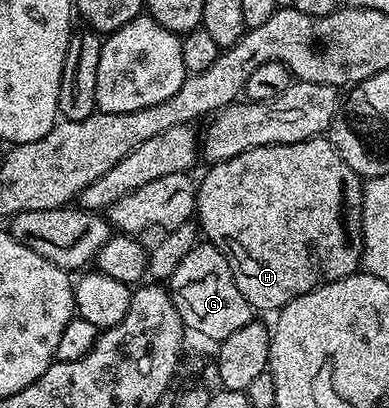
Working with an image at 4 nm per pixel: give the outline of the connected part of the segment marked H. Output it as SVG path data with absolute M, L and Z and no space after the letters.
M313 136L305 142L293 142L292 144L270 144L269 146L261 146L253 150L245 150L241 154L237 154L228 160L222 160L220 164L211 164L208 172L204 174L203 181L200 179L197 184L197 195L195 197L195 210L197 213L197 224L201 229L202 235L205 237L206 243L212 244L214 248L229 262L229 266L233 270L233 278L237 282L237 290L241 290L241 294L251 303L252 309L259 310L264 308L265 311L274 313L276 310L285 307L289 302L293 302L293 298L297 298L301 294L305 294L314 288L320 288L323 284L328 284L334 280L340 280L346 276L350 276L352 272L360 267L361 257L363 255L363 222L361 219L361 177L352 170L345 162L345 158L341 158L341 154L335 149L330 139L323 136Z

